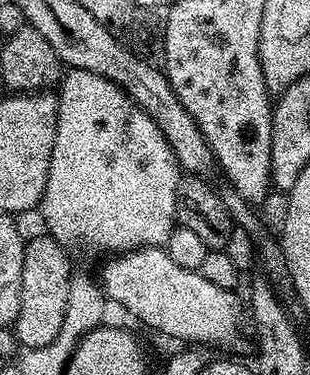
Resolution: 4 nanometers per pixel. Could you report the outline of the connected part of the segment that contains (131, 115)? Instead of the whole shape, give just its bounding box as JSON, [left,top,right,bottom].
[39,69,179,253]

